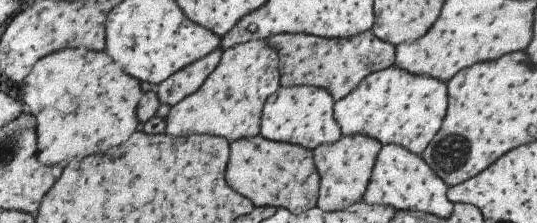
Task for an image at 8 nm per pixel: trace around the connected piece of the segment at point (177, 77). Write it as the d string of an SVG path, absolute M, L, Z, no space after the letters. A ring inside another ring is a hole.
M220 46L202 58L191 62L158 83L156 94L160 104L173 105L192 94L216 68L222 54Z

